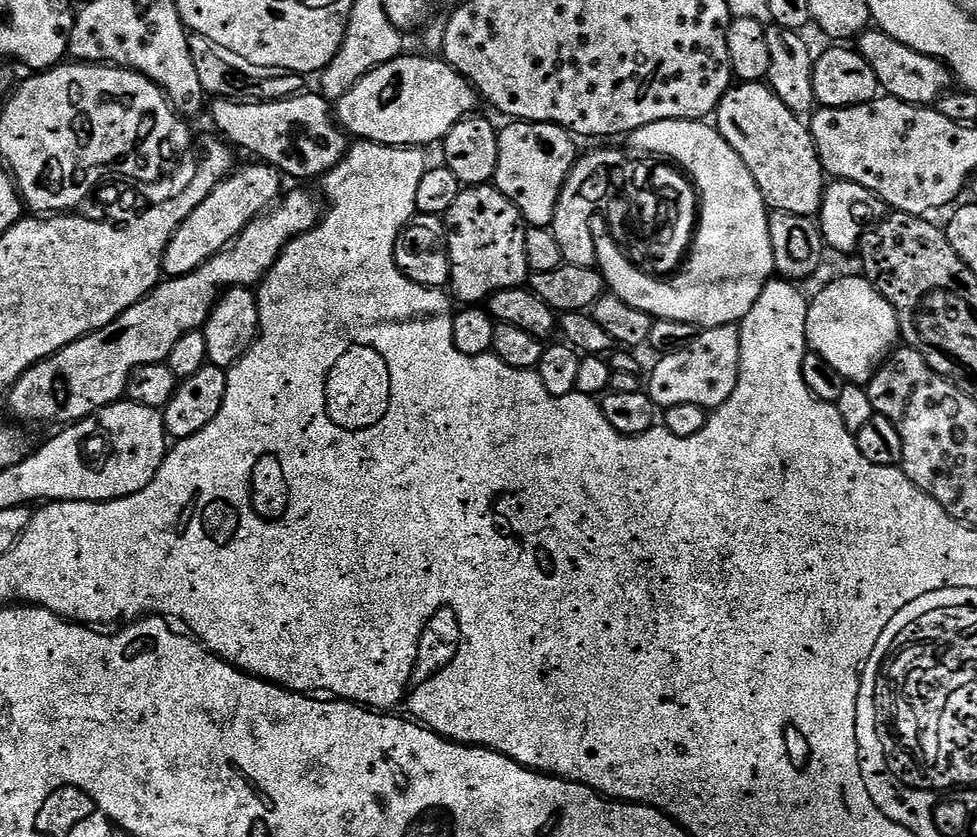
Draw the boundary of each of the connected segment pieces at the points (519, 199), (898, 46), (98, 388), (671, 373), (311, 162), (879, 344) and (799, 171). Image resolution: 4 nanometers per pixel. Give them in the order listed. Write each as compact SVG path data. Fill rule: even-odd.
M512 122L509 128L499 129L500 141L498 142L498 166L494 177L494 186L524 215L525 225L533 228L546 228L551 225L554 218L556 203L560 197L562 186L572 172L572 165L578 159L576 152L577 141L572 133L556 124L534 124L531 122Z
M865 30L858 37L858 51L878 74L881 89L907 104L932 106L953 87L954 77L947 64L922 54L879 30ZM860 44L860 45L859 45ZM952 84L952 85L951 85Z
M296 186L293 192L285 191L278 203L263 216L256 217L242 230L242 234L232 241L228 247L214 258L210 258L198 270L194 270L185 276L174 276L157 284L149 296L130 306L114 322L110 322L105 328L99 328L89 336L76 340L70 346L66 346L61 352L56 352L47 360L39 360L33 368L26 370L12 385L7 397L7 411L21 425L28 424L60 424L56 426L71 426L87 416L92 416L99 408L105 408L107 404L115 404L128 391L128 380L132 373L137 372L147 364L163 364L169 359L174 346L184 335L191 332L199 332L212 317L212 310L216 307L217 300L230 288L241 286L256 286L263 280L265 274L274 266L274 262L280 256L280 252L294 238L306 234L315 228L322 219L321 197L307 192L307 187Z
M735 324L705 328L697 331L694 342L686 346L686 350L674 350L670 354L660 356L657 364L653 366L652 373L646 376L646 391L649 398L656 403L657 409L663 410L670 406L683 406L690 402L690 406L702 406L709 410L721 408L734 394L734 386L738 386L740 373L740 330Z
M305 91L299 96L288 96L285 100L265 100L263 102L241 102L227 98L216 98L211 101L212 120L216 123L215 131L241 153L249 152L249 157L259 158L273 168L279 168L285 177L293 176L296 182L308 182L315 178L323 178L342 158L348 155L350 137L336 119L333 105L324 96Z
M863 275L843 276L811 297L806 334L809 349L832 363L845 382L862 385L867 385L901 339L896 311Z
M740 82L729 88L714 113L714 127L726 138L726 142L746 162L746 170L754 178L765 204L773 212L800 215L804 217L819 217L820 207L824 201L826 173L818 158L818 150L812 141L809 125L804 124L797 113L784 105L782 98L772 93L771 88L764 82Z

